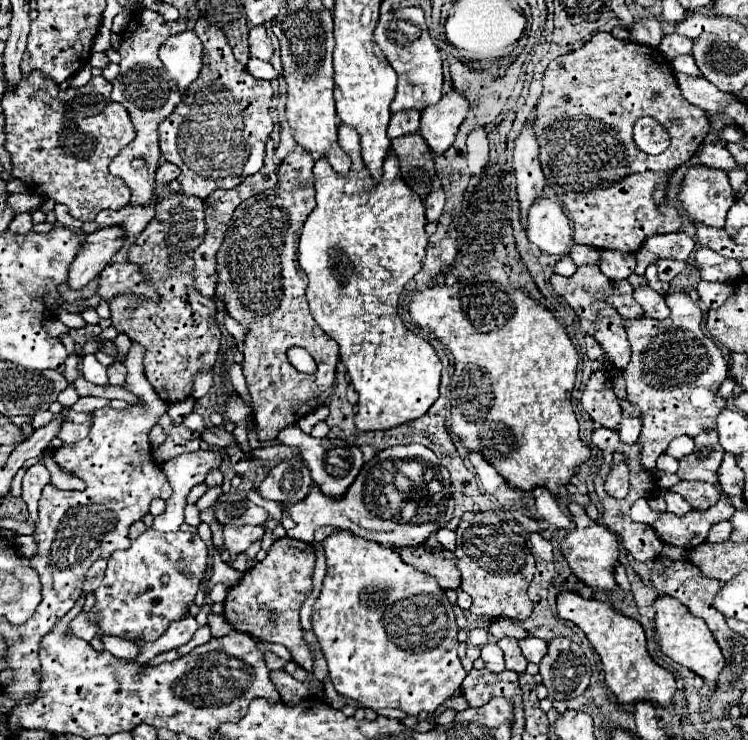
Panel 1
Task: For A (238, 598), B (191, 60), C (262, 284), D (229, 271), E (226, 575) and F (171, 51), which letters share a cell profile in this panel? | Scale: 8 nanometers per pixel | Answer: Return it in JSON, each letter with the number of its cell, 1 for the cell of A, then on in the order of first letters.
{"A":1,"B":2,"C":3,"D":3,"E":4,"F":2}

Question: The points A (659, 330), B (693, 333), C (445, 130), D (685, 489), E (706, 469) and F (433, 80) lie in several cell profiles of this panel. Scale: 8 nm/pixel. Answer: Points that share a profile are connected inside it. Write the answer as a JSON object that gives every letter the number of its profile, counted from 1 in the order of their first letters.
{"A":1,"B":1,"C":2,"D":3,"E":4,"F":5}

